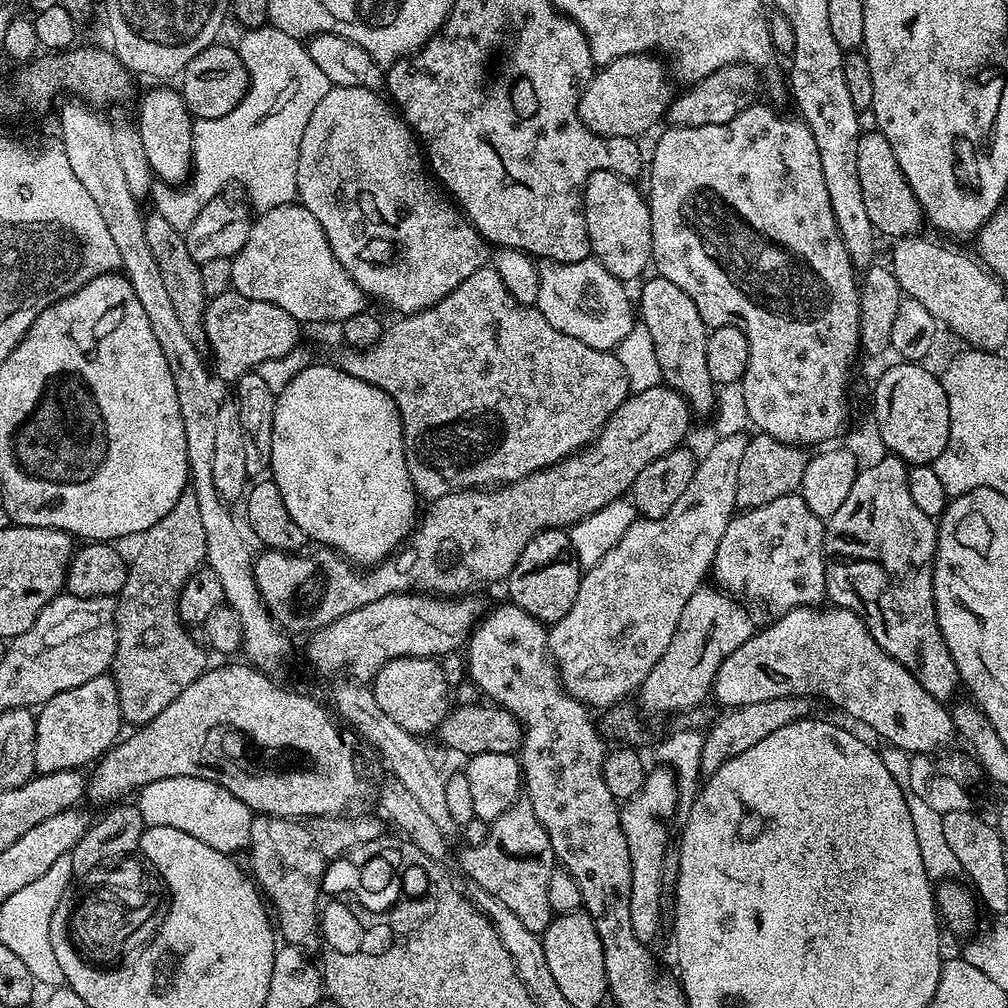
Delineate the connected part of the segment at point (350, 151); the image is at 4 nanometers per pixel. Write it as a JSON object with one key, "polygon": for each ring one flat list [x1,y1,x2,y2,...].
{"polygon":[[334,86,326,94,326,98,322,98,318,106,314,106,314,114,310,114,310,122,306,122,306,134,302,134,302,146,298,150,296,194,299,203,303,204,306,210,310,210,314,218,318,218,318,226,322,226,330,250,334,250,334,258,342,262,350,278,354,278,354,282,364,291,365,297,372,299,373,296,374,299,389,304,396,314,411,314,434,307,442,298,450,295,459,284,466,282,470,274,474,274,489,263,489,245,482,239,471,220,467,219,459,207,442,191,441,185,434,179,426,163,425,153,412,129,399,111,380,92,371,92,365,88]]}

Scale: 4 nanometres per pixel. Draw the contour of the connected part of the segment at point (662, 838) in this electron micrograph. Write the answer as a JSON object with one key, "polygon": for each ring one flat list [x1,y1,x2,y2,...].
{"polygon":[[656,766,644,777,642,790,629,800,623,801,620,808,622,834,626,834,626,846,630,850,630,926,643,944,651,945,656,931,660,928,660,895,664,892,664,863,668,860,668,827,677,819,678,786,676,774,668,766]]}

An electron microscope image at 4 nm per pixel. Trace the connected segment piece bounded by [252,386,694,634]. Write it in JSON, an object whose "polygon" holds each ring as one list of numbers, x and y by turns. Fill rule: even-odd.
{"polygon":[[657,386,650,390,642,390,641,392,632,392,622,402,622,406,618,406,618,410,614,410,614,414,610,414,610,418,602,426,602,430,597,434,596,439,586,447,581,448,579,452,573,452,572,455,559,460,557,464,551,464,549,468,538,470,534,474,530,474,526,478,522,478,513,484,502,484,490,488,467,488,461,492,451,492,450,494,442,494,442,498,427,501,428,509,419,513,418,519,406,541,399,550,387,556,379,564,369,567,367,570,361,570,359,567,353,566,349,561,345,560,339,552,333,548,323,546,312,546,307,550,298,552,274,552,271,550,261,551,261,556,255,557,252,573,256,579,256,586,260,591,262,602,267,606,268,613,272,615,272,619,284,629,285,633,304,632,303,634,311,634,320,628,325,628,330,622,334,622,338,618,342,618,346,614,350,614,354,610,358,610,363,604,370,602,378,602,378,598,386,598,390,594,398,594,399,592,414,592,417,594,443,594,448,598,456,598,461,594,472,594,477,590,479,584,492,584,495,580,503,581,514,570,514,566,518,562,518,558,522,554,522,550,526,550,526,546,530,542,530,538,534,538,539,532,545,532,551,528,571,529,572,525,579,522,582,518,586,518,590,514,594,514,598,510,602,510,602,506,606,506,610,502,621,499,631,489,634,478,638,478,638,474,642,474,642,470,646,466,650,466,650,462,654,462,654,458,658,458,662,454,666,454,670,450,681,447,685,443,684,435,688,432,688,427,694,421,694,413,688,406,687,400,680,392,675,392,673,388,667,386]]}

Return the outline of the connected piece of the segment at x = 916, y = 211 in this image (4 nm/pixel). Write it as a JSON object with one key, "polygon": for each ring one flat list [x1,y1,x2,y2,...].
{"polygon":[[878,130,865,131,858,142,858,182,862,182,862,199,866,201,866,214,870,214,872,227,881,237,911,236,921,231,920,224,925,223,924,212,914,198,914,190,910,190,910,182,902,174,898,166,898,158,894,158,894,150,890,150,890,142]]}

